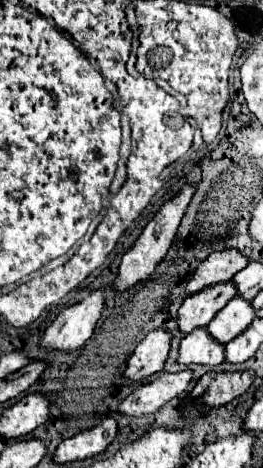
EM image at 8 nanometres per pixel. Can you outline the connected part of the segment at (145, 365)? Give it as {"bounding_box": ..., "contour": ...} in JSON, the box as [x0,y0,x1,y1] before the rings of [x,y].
{"bounding_box":[126,330,172,382],"contour":[[[152,330],[146,334],[146,338],[136,346],[134,354],[128,360],[126,376],[134,382],[140,382],[148,378],[154,372],[160,372],[168,352],[170,352],[170,342],[172,342],[172,332],[170,330]]]}

